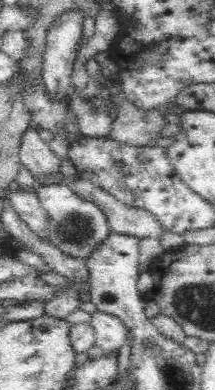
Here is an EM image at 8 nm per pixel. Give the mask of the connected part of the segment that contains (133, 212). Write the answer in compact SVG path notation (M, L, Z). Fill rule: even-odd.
M56 171L56 173L46 173L46 175L35 175L34 173L31 173L31 175L35 178L35 186L62 184L68 186L68 189L83 197L86 201L93 201L106 214L106 217L108 217L109 226L114 233L129 235L129 237L134 238L159 238L159 235L163 231L161 223L150 212L118 201L111 193L104 191L104 189L98 187L86 177L77 177L77 175L75 177L64 177L59 171Z

